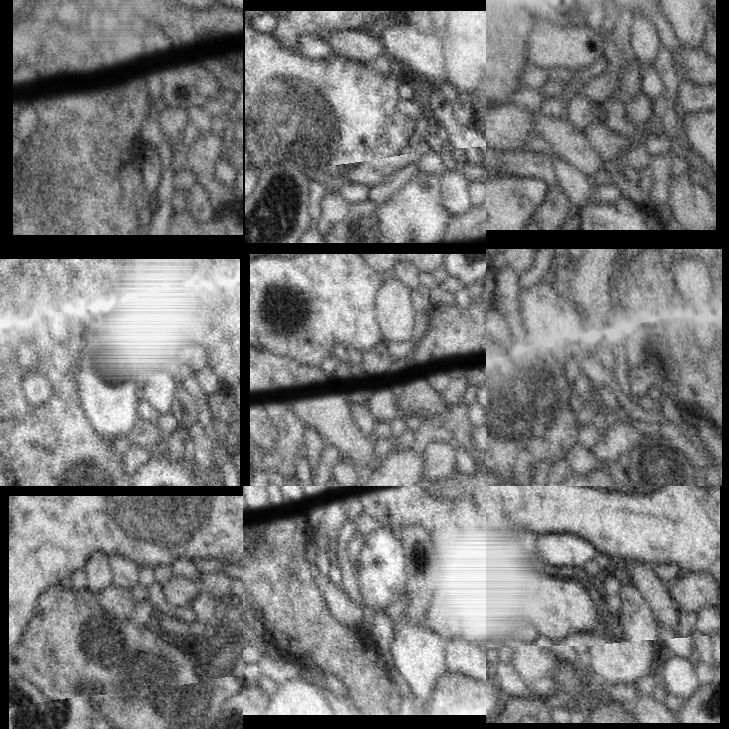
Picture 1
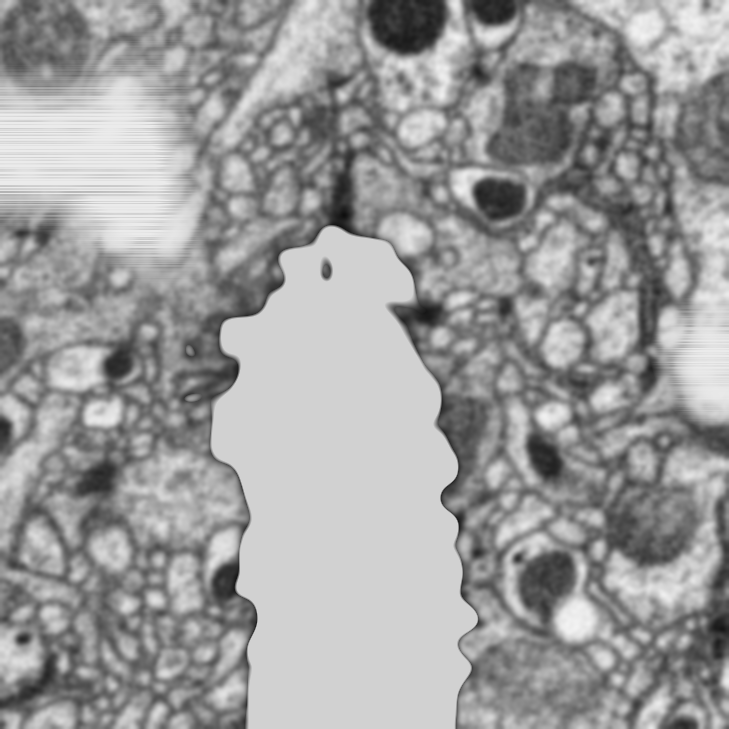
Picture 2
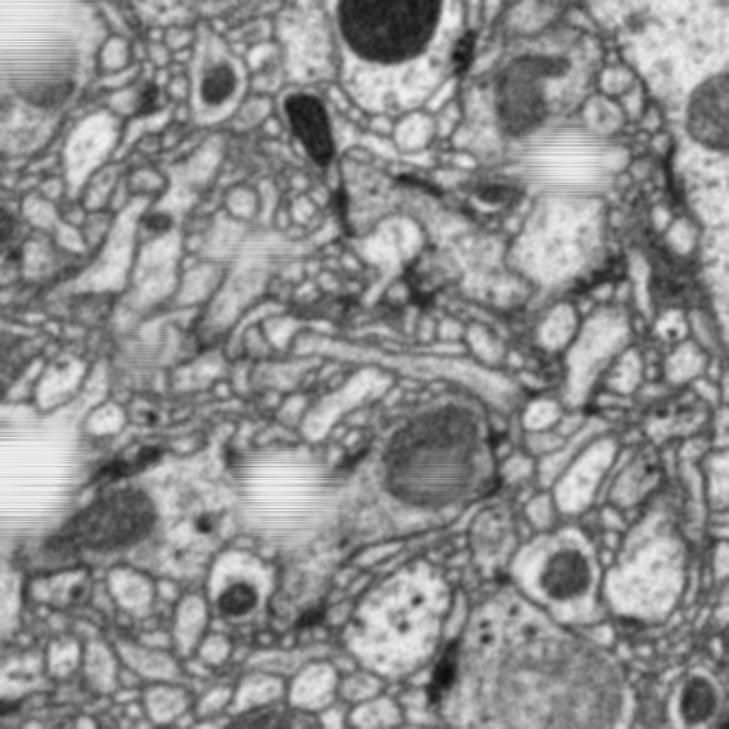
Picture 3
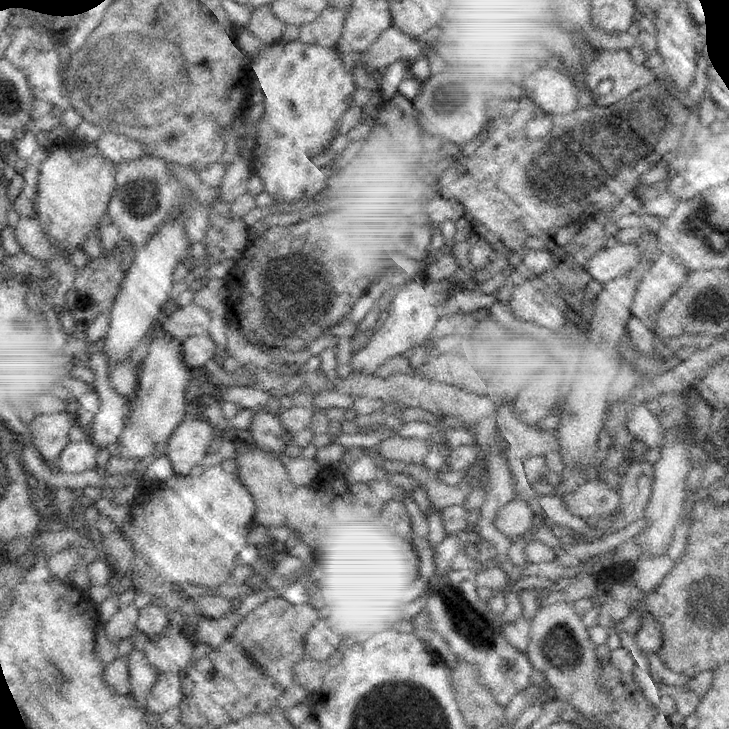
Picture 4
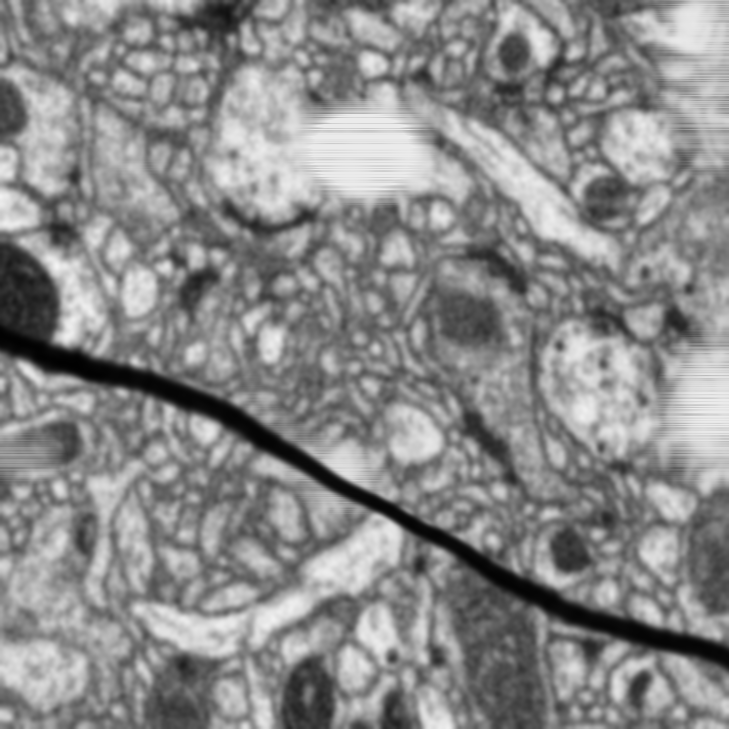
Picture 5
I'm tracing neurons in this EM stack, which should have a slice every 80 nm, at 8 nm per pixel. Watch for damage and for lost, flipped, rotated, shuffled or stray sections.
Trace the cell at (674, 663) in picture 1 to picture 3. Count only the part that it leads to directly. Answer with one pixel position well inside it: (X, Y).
(541, 413)

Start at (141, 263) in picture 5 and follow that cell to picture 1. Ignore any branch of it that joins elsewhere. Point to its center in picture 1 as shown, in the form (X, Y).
(395, 315)

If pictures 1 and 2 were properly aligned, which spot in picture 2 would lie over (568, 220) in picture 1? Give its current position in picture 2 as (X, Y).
(24, 598)

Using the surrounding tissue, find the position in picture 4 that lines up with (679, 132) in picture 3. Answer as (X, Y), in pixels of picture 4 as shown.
(94, 651)

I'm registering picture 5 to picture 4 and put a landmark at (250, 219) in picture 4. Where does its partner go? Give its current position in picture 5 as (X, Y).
(550, 299)

